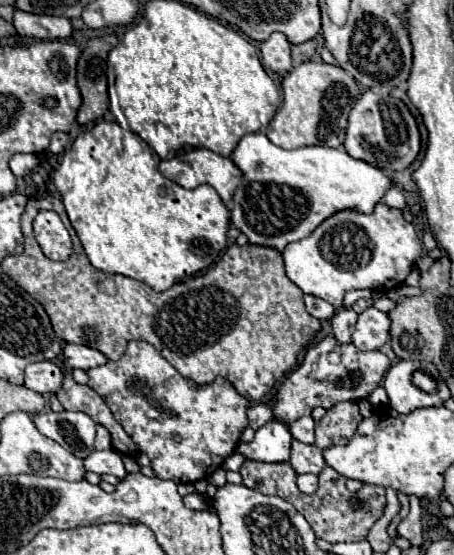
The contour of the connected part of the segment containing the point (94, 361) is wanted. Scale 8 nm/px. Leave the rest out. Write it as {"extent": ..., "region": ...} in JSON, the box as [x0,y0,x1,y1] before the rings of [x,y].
{"extent":[63,344,107,372],"region":[[[65,344],[63,360],[67,368],[81,368],[85,372],[89,368],[103,366],[107,362],[107,358],[99,350],[93,350],[89,346],[79,346],[79,344]]]}

